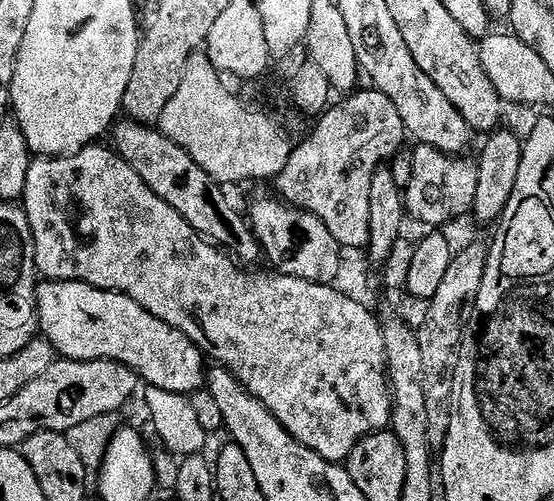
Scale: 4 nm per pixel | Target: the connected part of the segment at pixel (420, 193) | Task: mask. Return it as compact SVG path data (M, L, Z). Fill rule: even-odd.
M416 144L413 149L413 179L409 179L409 187L405 191L405 209L408 214L411 213L416 217L417 220L420 221L423 225L431 225L427 227L447 227L443 225L447 225L450 221L455 221L458 217L463 217L472 212L475 208L475 200L477 199L477 171L479 170L478 164L474 160L471 161L463 161L467 159L460 159L455 155L448 155L442 153L441 151L437 151L433 147L429 147L428 145Z

